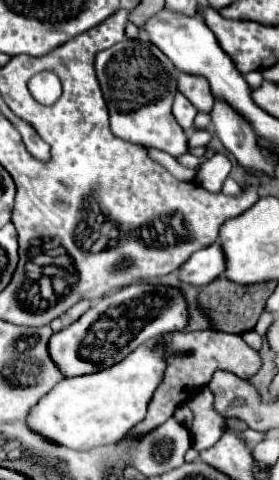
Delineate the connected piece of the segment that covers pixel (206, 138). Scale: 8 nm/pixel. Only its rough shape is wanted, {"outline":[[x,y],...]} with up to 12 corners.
{"outline":[[195,129],[189,135],[189,147],[207,147],[211,133]]}

